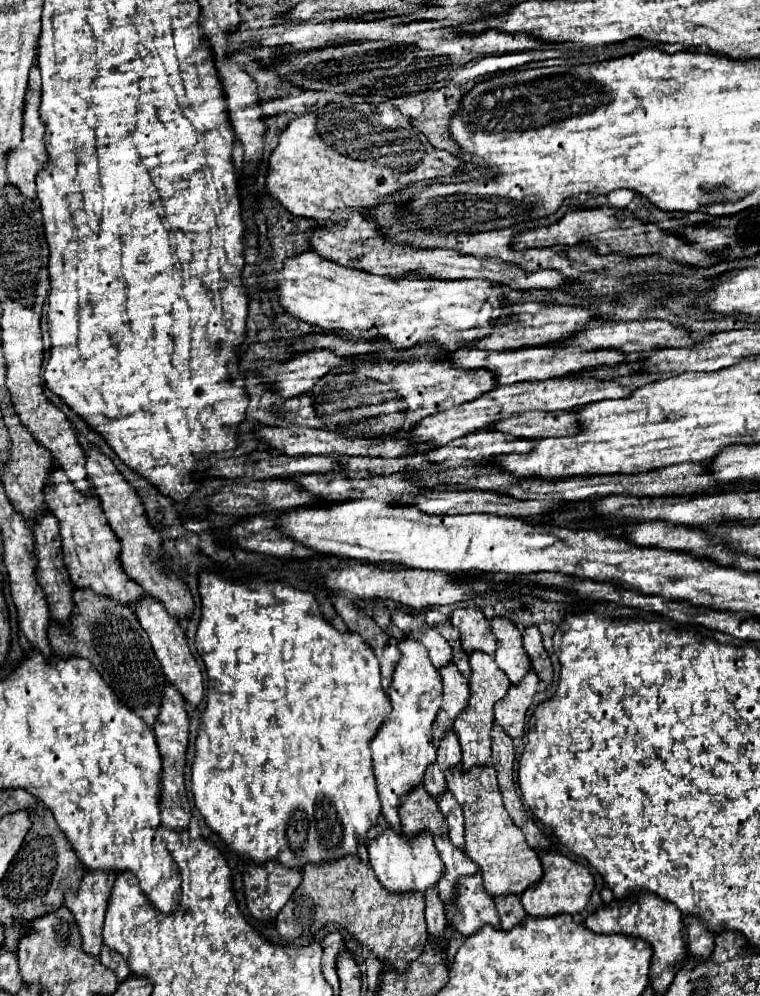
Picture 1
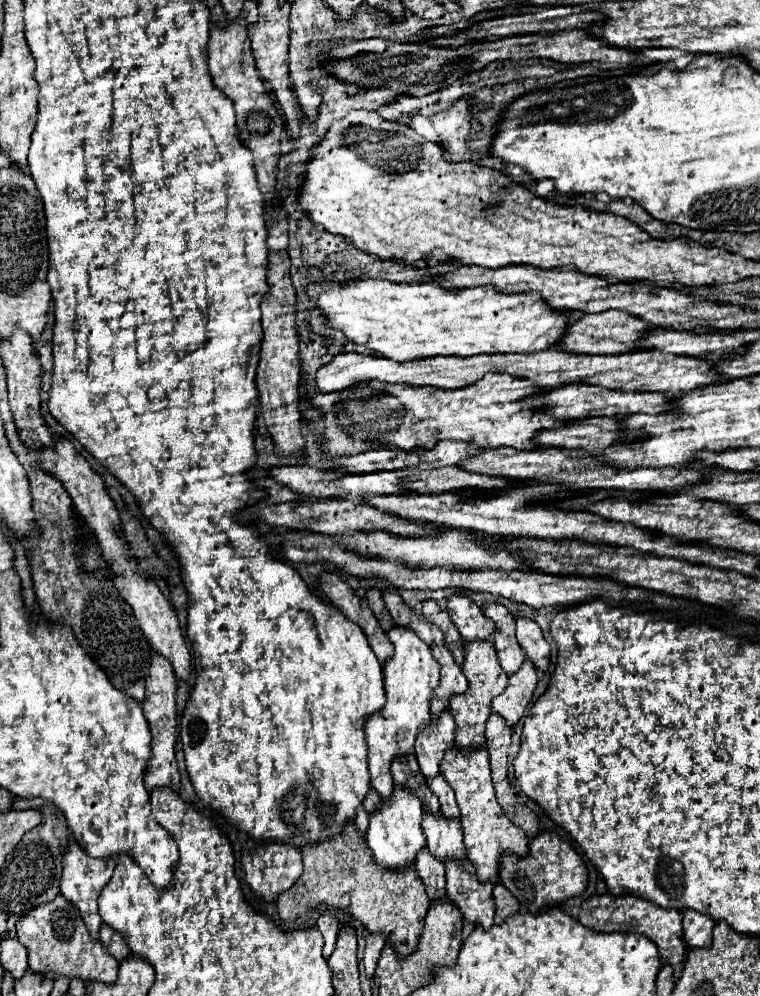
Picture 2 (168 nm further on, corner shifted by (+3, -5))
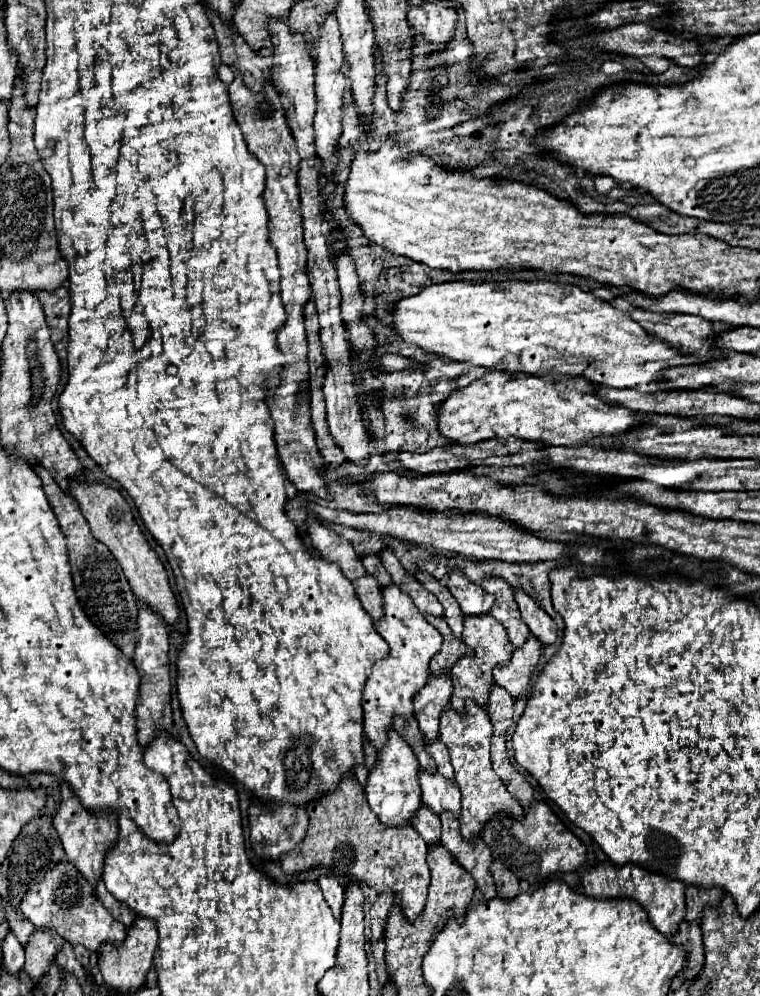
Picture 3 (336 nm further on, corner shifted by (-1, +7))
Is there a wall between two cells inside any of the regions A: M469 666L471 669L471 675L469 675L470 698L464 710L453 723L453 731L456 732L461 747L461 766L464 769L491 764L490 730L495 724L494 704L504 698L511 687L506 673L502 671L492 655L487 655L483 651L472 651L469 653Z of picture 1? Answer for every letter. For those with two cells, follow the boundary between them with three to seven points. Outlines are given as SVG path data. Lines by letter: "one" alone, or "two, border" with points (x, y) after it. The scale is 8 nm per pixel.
A: one

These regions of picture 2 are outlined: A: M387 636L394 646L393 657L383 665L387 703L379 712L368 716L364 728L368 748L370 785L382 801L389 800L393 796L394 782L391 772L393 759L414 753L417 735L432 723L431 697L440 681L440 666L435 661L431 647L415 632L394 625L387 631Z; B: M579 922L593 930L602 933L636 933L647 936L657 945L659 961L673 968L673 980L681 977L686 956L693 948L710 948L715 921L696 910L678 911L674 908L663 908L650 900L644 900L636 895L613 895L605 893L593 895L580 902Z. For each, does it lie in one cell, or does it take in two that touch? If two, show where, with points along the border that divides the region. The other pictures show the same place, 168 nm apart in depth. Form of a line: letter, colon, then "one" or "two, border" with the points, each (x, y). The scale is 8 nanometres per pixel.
A: one
B: two, border (681, 912), (683, 939), (690, 948)

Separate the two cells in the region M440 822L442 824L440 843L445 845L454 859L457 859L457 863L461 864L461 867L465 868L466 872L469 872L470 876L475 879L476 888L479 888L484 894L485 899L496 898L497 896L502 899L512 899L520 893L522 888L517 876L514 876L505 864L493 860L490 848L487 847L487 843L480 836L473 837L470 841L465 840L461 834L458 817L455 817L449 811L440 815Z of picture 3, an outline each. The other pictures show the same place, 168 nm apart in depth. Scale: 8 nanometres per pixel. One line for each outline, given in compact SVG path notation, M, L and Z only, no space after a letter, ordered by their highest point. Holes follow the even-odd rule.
M449 811L440 815L440 822L442 824L440 843L445 845L454 859L457 859L457 863L475 879L476 888L484 894L485 899L496 898L498 894L490 872L494 860L487 843L480 836L473 837L470 841L465 840L461 834L458 817Z
M493 861L490 872L500 898L512 899L522 890L519 879L513 875L513 872L510 872L509 868L506 868L505 864Z

